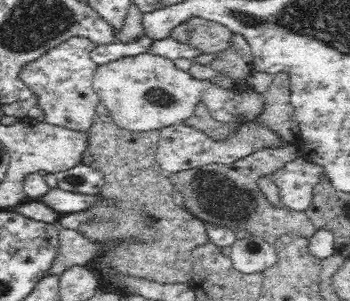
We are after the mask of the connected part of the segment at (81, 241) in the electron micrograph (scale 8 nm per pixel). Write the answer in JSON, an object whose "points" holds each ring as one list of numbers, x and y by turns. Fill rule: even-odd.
{"points":[[61,228,59,231,59,246,57,258,49,269,49,275,60,275,72,266,85,266,98,254,99,243,87,239,77,229]]}

